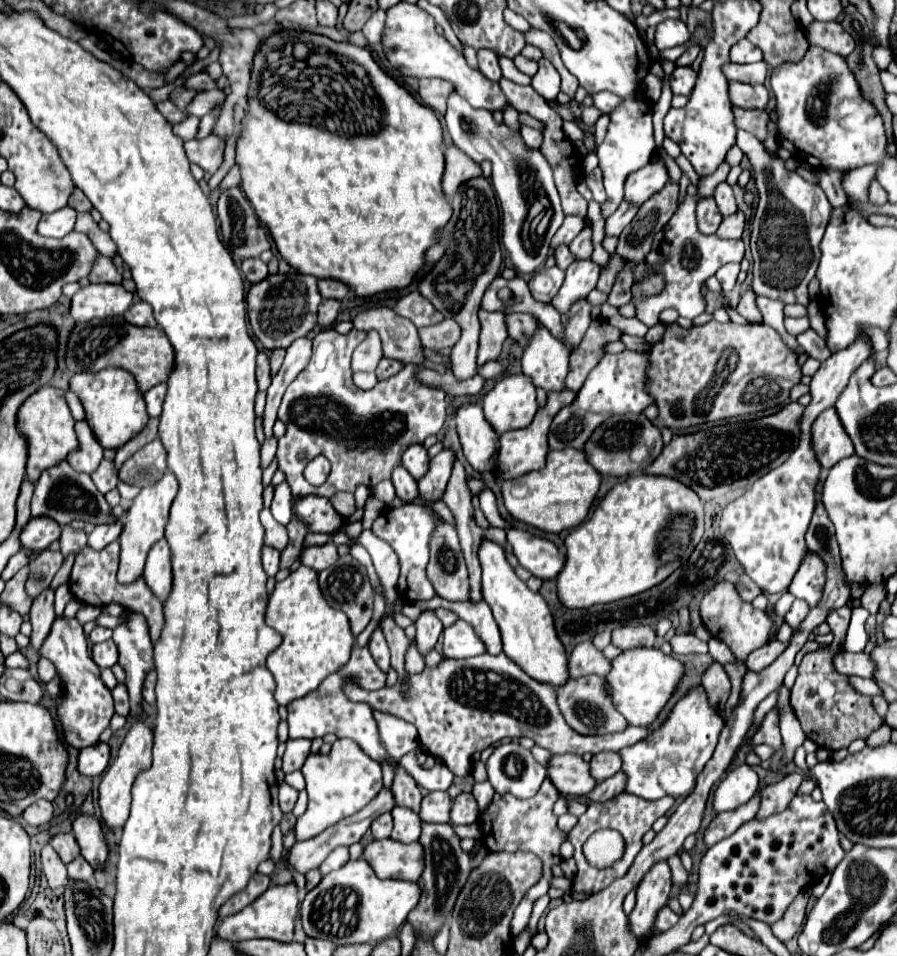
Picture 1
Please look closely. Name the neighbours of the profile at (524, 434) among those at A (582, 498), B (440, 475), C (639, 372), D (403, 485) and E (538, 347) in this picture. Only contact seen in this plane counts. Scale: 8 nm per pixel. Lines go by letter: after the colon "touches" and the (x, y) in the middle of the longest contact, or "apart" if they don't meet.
A: touches (529, 472)
B: apart
C: touches (553, 419)
D: apart
E: touches (556, 391)

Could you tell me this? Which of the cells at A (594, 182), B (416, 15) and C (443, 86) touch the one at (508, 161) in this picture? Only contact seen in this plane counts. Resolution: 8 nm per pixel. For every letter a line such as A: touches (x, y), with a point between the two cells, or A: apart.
A: apart
B: touches (471, 104)
C: touches (446, 103)

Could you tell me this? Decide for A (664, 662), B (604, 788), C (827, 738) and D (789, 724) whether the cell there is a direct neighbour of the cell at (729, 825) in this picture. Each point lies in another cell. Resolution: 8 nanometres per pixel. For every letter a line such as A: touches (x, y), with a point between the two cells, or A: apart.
A: apart
B: apart
C: apart
D: apart

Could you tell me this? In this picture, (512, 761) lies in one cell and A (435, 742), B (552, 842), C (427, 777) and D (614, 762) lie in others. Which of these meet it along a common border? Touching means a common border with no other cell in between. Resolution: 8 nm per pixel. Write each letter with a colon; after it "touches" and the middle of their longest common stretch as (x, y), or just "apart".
A: touches (506, 740)
B: touches (522, 798)
C: apart
D: apart

